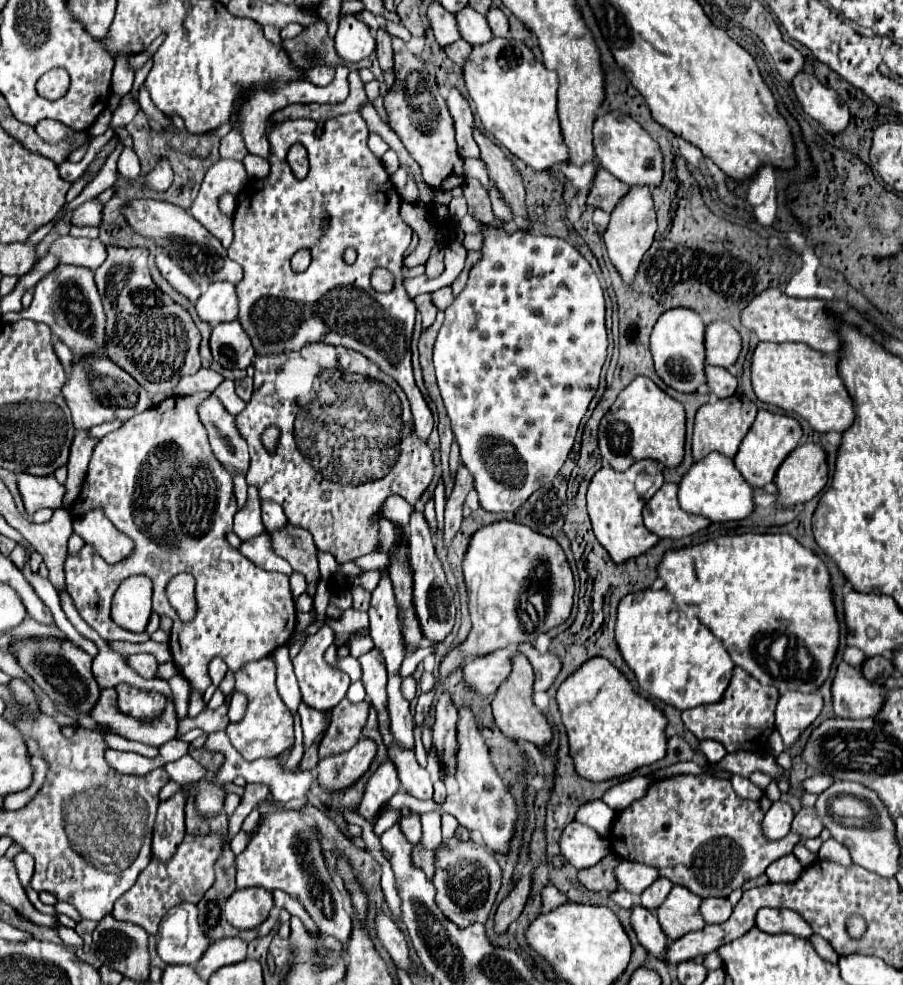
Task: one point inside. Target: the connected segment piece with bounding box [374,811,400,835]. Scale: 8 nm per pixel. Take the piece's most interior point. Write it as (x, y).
(389, 818)

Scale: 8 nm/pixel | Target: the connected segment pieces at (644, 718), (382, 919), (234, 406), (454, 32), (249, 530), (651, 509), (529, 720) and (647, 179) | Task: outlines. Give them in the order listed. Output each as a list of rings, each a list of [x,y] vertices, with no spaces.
[[[588,659],[556,693],[562,723],[568,733],[570,757],[578,775],[590,781],[622,777],[638,767],[652,765],[666,755],[666,717],[640,697],[626,677],[608,659]]]
[[[378,913],[376,921],[376,935],[380,939],[380,943],[384,945],[384,949],[388,951],[388,955],[402,967],[402,969],[410,969],[410,959],[408,959],[408,945],[406,945],[406,937],[404,933],[396,927],[396,923],[386,915],[386,913]]]
[[[224,379],[216,389],[214,389],[214,395],[222,401],[222,405],[232,413],[232,415],[238,415],[242,411],[242,407],[246,407],[246,403],[236,395],[234,391],[234,383]]]
[[[432,1],[428,5],[428,11],[426,11],[426,17],[430,21],[430,27],[432,27],[432,33],[436,37],[436,41],[444,47],[444,45],[450,45],[454,41],[460,39],[460,33],[458,33],[458,27],[456,27],[456,19],[452,13],[448,13],[438,1]]]
[[[254,486],[248,487],[248,499],[246,499],[246,507],[242,507],[238,511],[238,519],[233,521],[233,532],[242,539],[248,541],[256,535],[262,535],[266,531],[262,519],[260,519],[260,499],[258,499],[258,490]]]
[[[664,483],[642,509],[644,525],[658,537],[680,539],[710,525],[710,519],[702,519],[702,515],[690,515],[682,511],[678,507],[676,493],[676,483]]]
[[[516,651],[514,659],[512,659],[512,671],[510,671],[510,675],[498,687],[498,691],[494,693],[492,711],[494,711],[496,725],[500,727],[500,731],[506,737],[510,737],[510,739],[514,739],[514,737],[526,739],[526,741],[534,743],[536,747],[544,747],[550,741],[552,731],[550,731],[550,725],[546,723],[544,715],[532,703],[532,683],[534,683],[532,665],[530,665],[530,661],[520,651]]]
[[[608,111],[596,117],[594,151],[600,165],[626,185],[658,185],[662,181],[662,153],[658,143],[622,111]]]

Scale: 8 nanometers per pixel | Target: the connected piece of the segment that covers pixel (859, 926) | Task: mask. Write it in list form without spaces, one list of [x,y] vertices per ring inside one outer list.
[[[853,915],[848,919],[848,933],[854,937],[860,937],[866,931],[865,920],[859,915]]]

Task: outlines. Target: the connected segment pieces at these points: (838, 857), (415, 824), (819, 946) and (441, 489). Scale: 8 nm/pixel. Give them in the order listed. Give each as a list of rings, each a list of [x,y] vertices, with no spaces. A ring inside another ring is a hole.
[[[828,839],[822,843],[820,851],[818,851],[818,859],[820,861],[834,861],[834,863],[840,863],[844,867],[850,867],[852,865],[852,859],[850,859],[850,853],[846,851],[846,847],[834,839]]]
[[[414,811],[408,816],[403,816],[400,820],[400,826],[402,829],[402,833],[406,835],[406,838],[410,843],[416,845],[419,843],[422,830],[421,830],[421,823],[420,823],[420,815]]]
[[[810,935],[810,939],[808,939],[812,945],[814,945],[814,949],[826,959],[826,961],[832,961],[832,963],[836,964],[838,962],[838,953],[830,947],[830,943],[826,941],[826,939],[822,939],[820,935]]]
[[[440,478],[434,491],[434,503],[435,503],[437,527],[440,530],[440,532],[443,532],[446,497],[445,497],[445,485],[442,478]]]

